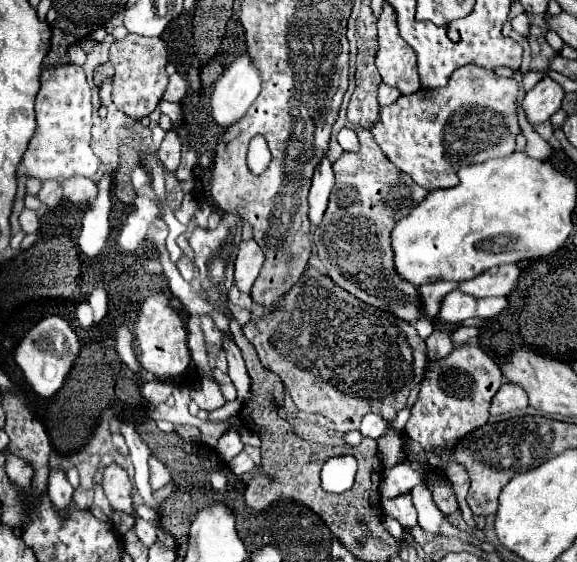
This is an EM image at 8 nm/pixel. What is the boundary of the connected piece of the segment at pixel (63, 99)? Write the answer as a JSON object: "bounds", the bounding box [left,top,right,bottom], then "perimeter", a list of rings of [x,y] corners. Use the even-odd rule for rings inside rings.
{"bounds":[21,64,101,180],"perimeter":[[[67,64],[57,68],[45,68],[41,74],[41,90],[35,102],[37,130],[23,156],[21,170],[27,176],[39,180],[69,178],[73,174],[93,176],[99,170],[101,160],[91,152],[91,88],[85,80],[85,72],[79,66]]]}

